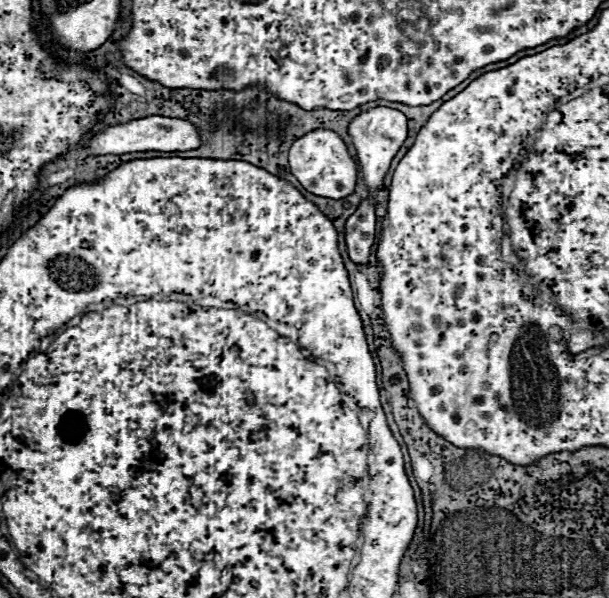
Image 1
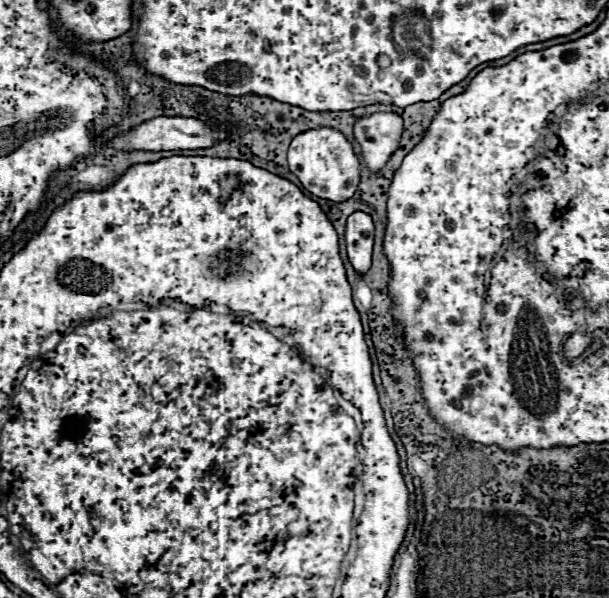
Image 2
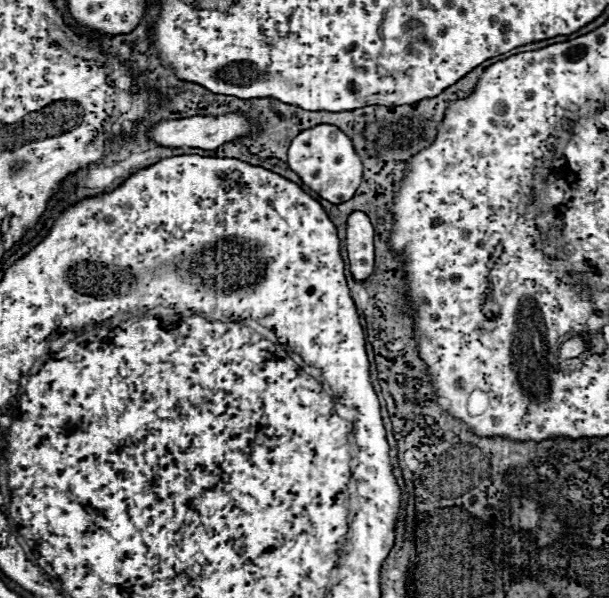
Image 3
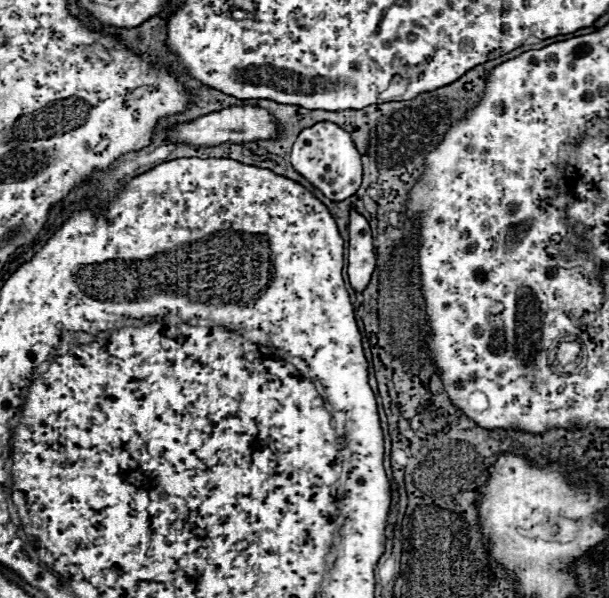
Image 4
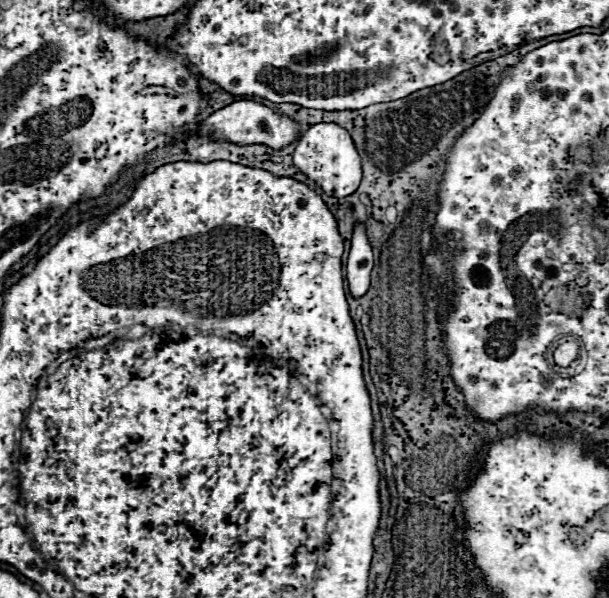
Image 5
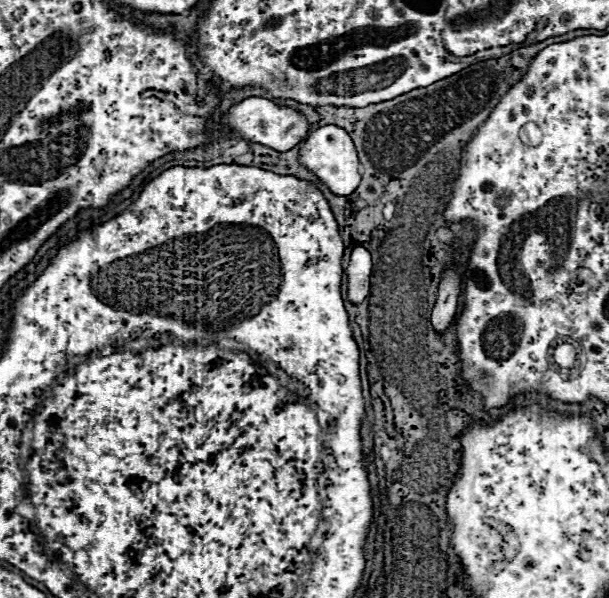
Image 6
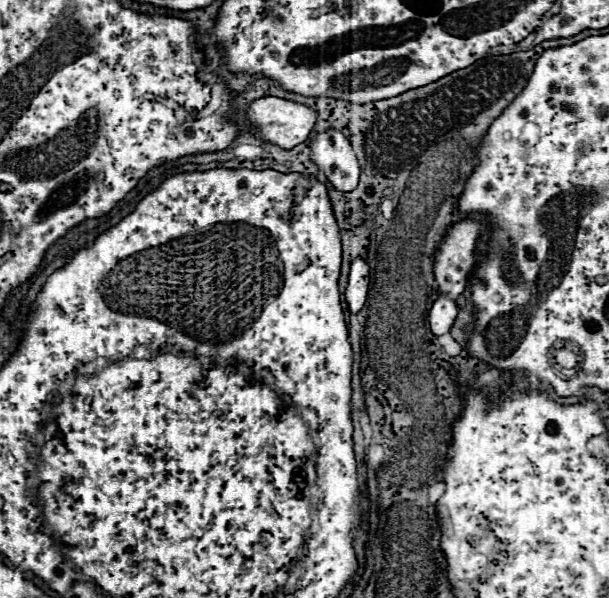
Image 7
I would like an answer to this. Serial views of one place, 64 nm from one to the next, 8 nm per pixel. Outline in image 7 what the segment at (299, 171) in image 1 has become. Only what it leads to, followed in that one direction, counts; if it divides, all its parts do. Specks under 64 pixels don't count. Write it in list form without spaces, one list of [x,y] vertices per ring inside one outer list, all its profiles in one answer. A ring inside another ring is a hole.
[[[326,130],[312,140],[312,162],[320,166],[326,178],[340,192],[352,192],[358,186],[360,166],[344,134]]]

